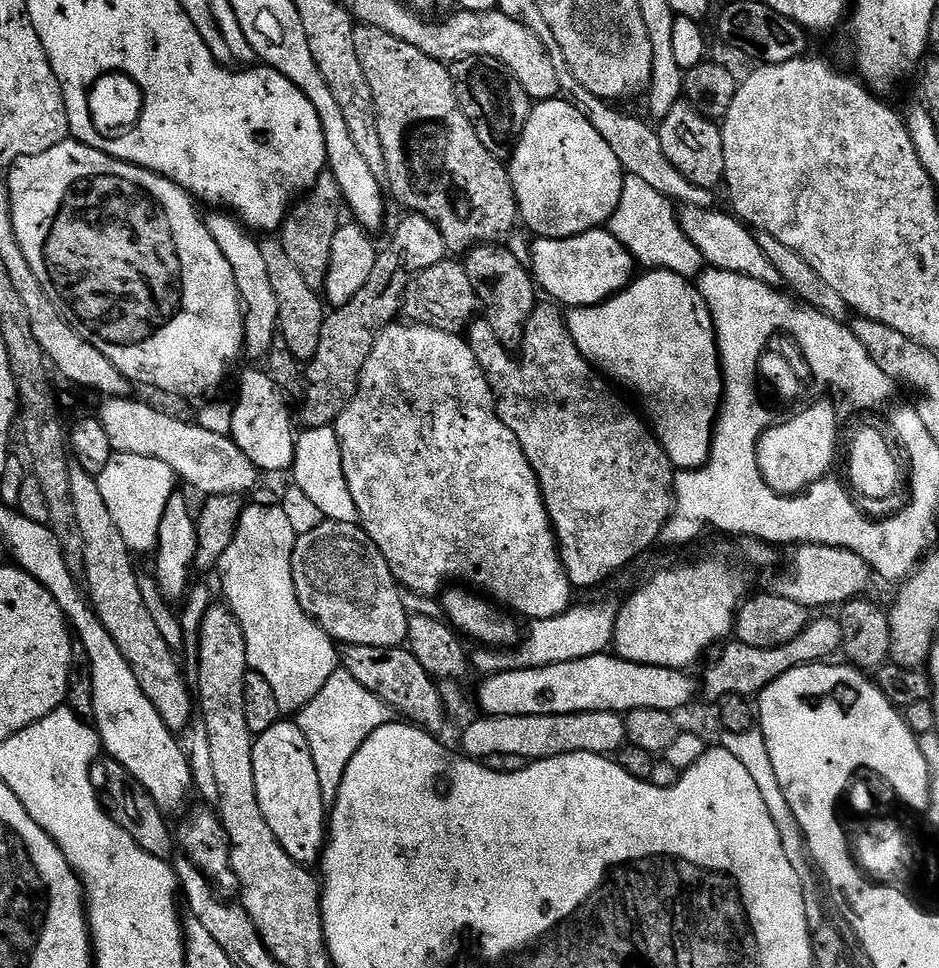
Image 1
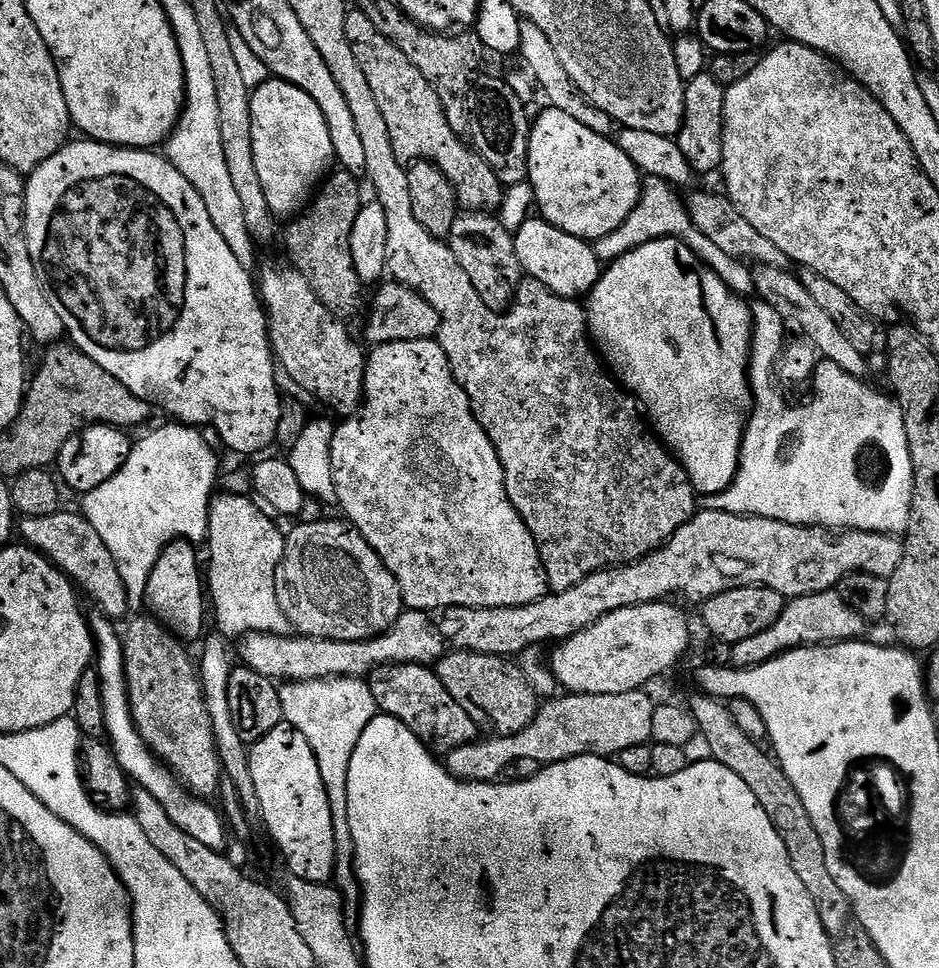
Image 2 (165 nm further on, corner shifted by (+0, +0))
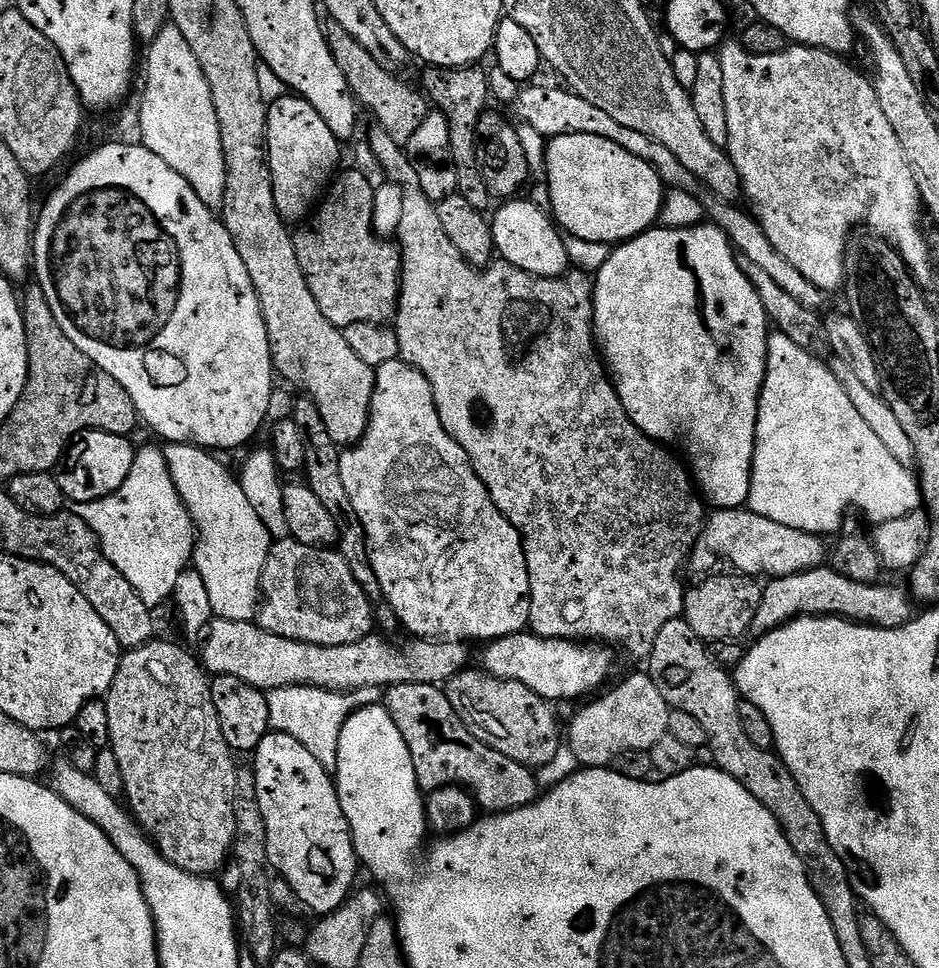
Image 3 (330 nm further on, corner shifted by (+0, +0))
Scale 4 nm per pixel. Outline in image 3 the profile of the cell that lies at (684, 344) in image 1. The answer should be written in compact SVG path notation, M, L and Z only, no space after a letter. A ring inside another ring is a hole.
M703 222L693 228L653 226L641 236L636 236L633 240L625 240L609 255L600 271L595 273L592 319L594 335L598 341L602 359L610 373L612 383L616 385L616 392L620 396L622 406L634 422L634 426L638 426L638 430L642 430L651 440L661 445L684 444L685 450L688 451L687 463L690 465L690 475L695 487L699 495L713 509L745 507L752 481L752 459L756 449L756 423L760 409L760 395L764 389L764 375L768 369L770 321L762 306L762 298L758 298L758 290L754 290L750 278L744 273L738 253L728 240L728 235L715 224Z

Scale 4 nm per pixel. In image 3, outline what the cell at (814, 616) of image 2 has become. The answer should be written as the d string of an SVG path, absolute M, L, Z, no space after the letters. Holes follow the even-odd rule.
M815 568L793 576L777 576L769 579L760 589L762 602L758 602L758 614L750 629L753 641L761 640L776 628L801 616L839 616L853 624L866 624L874 628L901 628L914 619L914 601L907 591L891 588L885 582L855 584L850 578L842 578L831 568Z

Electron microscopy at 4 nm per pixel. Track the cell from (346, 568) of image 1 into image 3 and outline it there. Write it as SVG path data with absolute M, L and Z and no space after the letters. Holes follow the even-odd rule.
M280 538L268 552L259 585L258 623L270 634L314 646L346 646L373 635L374 605L354 582L346 558L328 546Z

